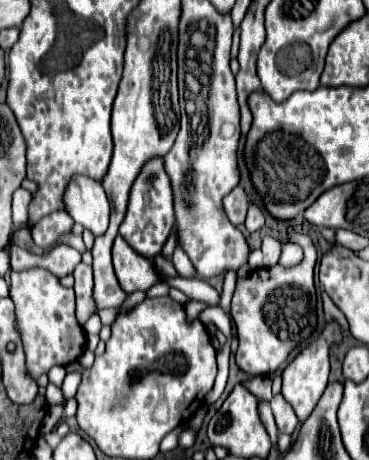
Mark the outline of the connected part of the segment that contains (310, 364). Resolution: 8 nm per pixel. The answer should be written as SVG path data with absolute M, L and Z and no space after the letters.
M329 322L325 326L325 330L319 336L316 336L313 342L304 345L301 348L301 354L283 370L281 394L291 404L299 422L305 422L309 418L309 414L317 406L319 398L323 396L325 386L327 386L327 378L329 378L329 350L331 350L333 344L339 344L339 342L341 342L341 328L335 322Z

